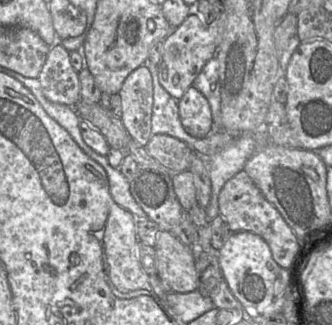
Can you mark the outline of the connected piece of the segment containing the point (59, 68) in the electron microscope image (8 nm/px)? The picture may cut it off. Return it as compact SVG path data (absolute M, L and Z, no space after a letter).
M60 41L50 47L38 79L45 97L51 102L75 107L80 101L78 72L70 63L70 52Z

